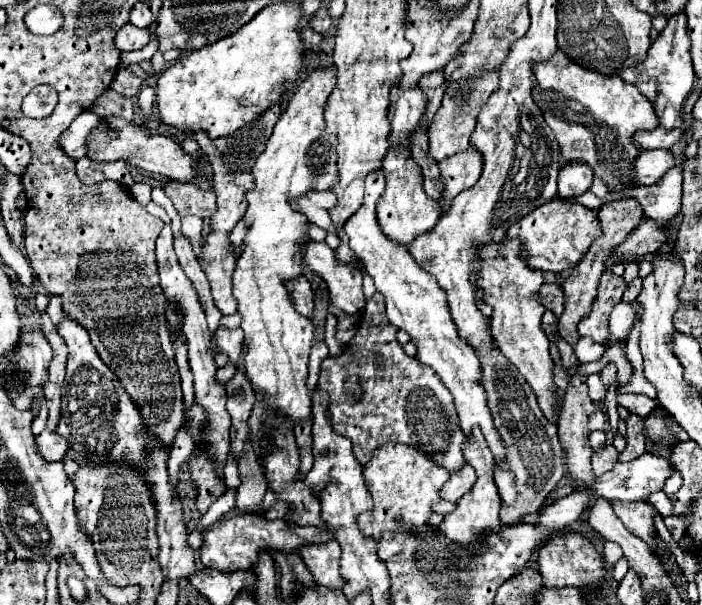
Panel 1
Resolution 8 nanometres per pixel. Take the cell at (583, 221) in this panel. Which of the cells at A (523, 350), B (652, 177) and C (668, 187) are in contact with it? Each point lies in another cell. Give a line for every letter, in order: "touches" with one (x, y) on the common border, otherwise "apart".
A: touches (521, 257)
B: apart
C: touches (584, 205)

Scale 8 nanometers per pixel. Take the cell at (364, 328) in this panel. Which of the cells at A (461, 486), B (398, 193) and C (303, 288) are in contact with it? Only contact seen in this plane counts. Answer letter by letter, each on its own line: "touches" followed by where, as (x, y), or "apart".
A: touches (459, 469)
B: apart
C: apart

